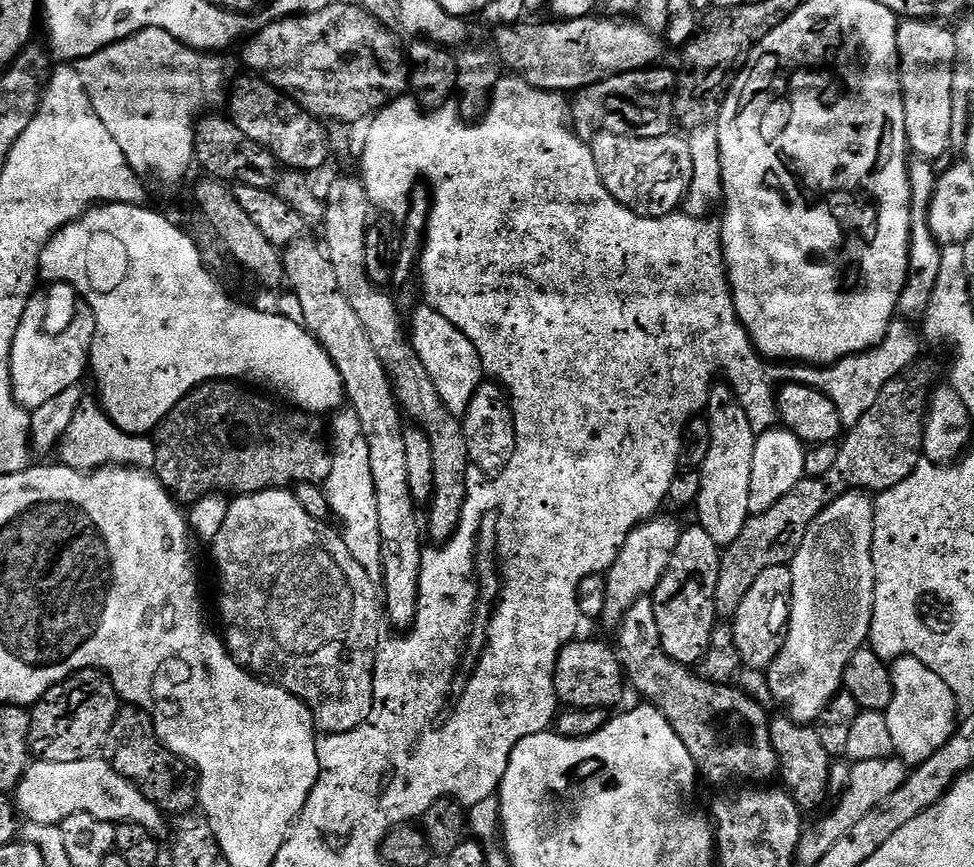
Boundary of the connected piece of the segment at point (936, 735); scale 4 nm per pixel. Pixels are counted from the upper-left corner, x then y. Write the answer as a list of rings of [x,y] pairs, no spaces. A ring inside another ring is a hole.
[[[902,656],[891,661],[890,671],[894,698],[884,713],[886,726],[890,726],[890,738],[894,738],[894,753],[909,766],[926,762],[956,733],[958,727],[958,709],[950,686],[930,670],[922,666],[918,658]]]

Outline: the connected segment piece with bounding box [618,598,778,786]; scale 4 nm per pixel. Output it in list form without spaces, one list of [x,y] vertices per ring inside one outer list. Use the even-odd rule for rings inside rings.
[[[645,598],[638,602],[634,602],[634,604],[630,606],[630,610],[626,610],[623,618],[620,619],[618,631],[620,631],[620,648],[618,647],[618,655],[631,687],[633,684],[633,686],[644,695],[643,699],[651,704],[652,707],[659,710],[666,718],[666,722],[670,722],[674,734],[678,734],[678,738],[682,738],[682,746],[686,746],[686,750],[690,750],[690,754],[694,758],[699,775],[703,777],[703,779],[705,776],[712,784],[724,784],[727,780],[744,780],[740,782],[747,782],[752,786],[760,786],[765,782],[771,781],[768,780],[771,776],[775,777],[777,775],[778,765],[776,762],[776,755],[774,754],[774,746],[770,742],[770,716],[767,716],[767,714],[764,713],[763,706],[760,705],[758,701],[751,700],[746,693],[739,692],[739,687],[731,684],[715,684],[709,680],[704,680],[699,674],[693,671],[689,665],[674,662],[674,658],[670,658],[662,646],[662,638],[658,634],[658,618],[654,618],[654,606],[652,605],[651,599]]]

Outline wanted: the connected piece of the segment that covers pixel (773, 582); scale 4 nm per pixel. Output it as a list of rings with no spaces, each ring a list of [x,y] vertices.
[[[789,565],[770,566],[770,570],[762,570],[758,578],[754,578],[754,586],[746,590],[746,598],[738,606],[730,623],[734,642],[738,646],[740,663],[745,669],[768,669],[778,658],[788,633],[788,619],[792,613],[792,570]]]

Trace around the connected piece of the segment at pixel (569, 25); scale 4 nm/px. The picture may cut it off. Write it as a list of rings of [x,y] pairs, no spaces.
[[[591,14],[561,19],[554,22],[556,24],[526,23],[497,27],[494,48],[505,69],[547,92],[575,94],[619,72],[638,72],[641,68],[653,67],[665,48],[657,33],[631,18],[605,18]]]

